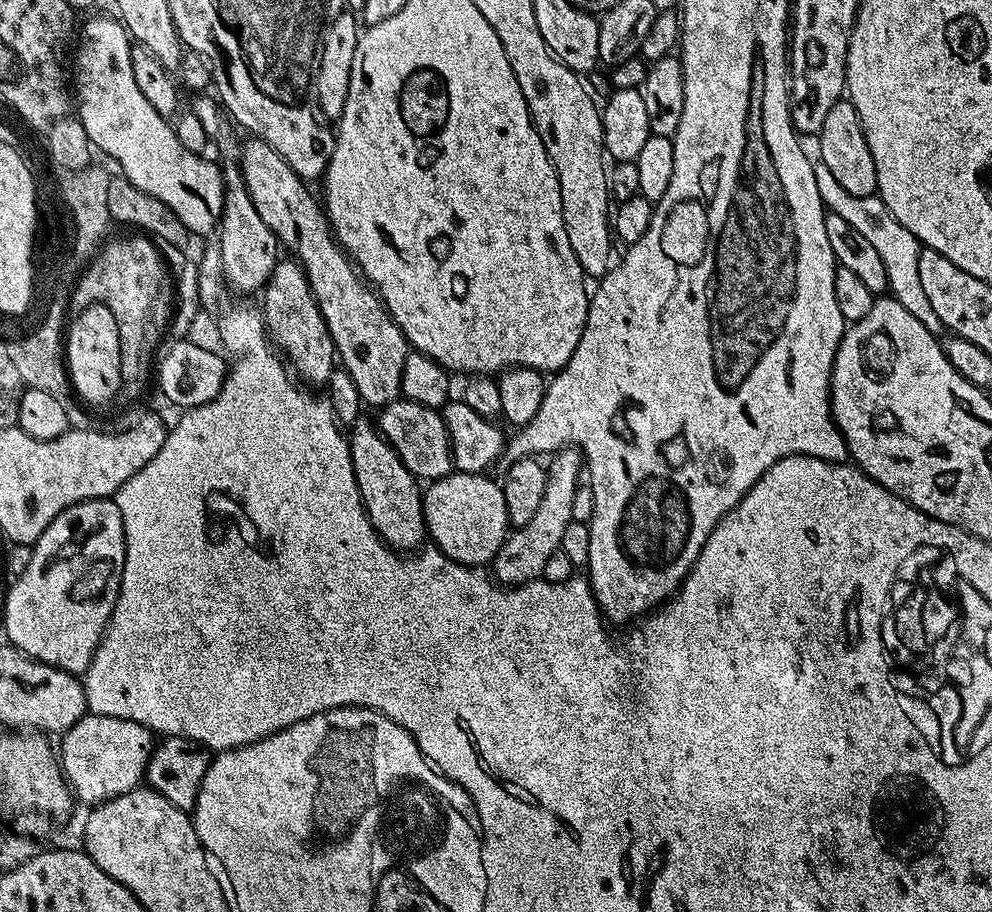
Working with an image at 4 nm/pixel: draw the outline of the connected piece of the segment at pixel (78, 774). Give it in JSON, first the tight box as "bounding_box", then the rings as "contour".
{"bounding_box":[58,714,154,806],"contour":[[[85,714],[58,740],[60,766],[72,795],[87,806],[118,798],[141,787],[144,771],[154,747],[154,734],[138,722],[126,718]]]}

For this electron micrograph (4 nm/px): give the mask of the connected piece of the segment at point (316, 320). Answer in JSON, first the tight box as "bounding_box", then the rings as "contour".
{"bounding_box":[260,259,337,385],"contour":[[[279,259],[263,290],[260,313],[271,343],[283,352],[295,375],[303,382],[325,385],[336,367],[337,355],[325,319],[314,302],[313,292],[299,261]]]}

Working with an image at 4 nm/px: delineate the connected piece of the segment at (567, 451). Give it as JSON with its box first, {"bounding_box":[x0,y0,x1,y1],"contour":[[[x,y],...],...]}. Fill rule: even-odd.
{"bounding_box":[490,448,585,586],"contour":[[[558,448],[551,453],[546,467],[546,490],[542,493],[542,499],[534,518],[526,522],[526,526],[509,531],[504,544],[498,550],[490,565],[490,572],[501,585],[515,586],[528,584],[531,580],[539,580],[550,559],[550,554],[560,550],[562,533],[566,526],[570,526],[573,520],[571,506],[574,494],[582,485],[582,469],[585,467],[583,455],[578,448]]]}

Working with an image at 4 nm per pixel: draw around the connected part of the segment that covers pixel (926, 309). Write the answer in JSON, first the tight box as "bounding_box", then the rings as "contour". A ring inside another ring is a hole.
{"bounding_box":[812,162,942,333],"contour":[[[821,162],[813,163],[812,169],[814,182],[818,182],[818,194],[822,198],[825,209],[850,222],[850,226],[854,226],[854,230],[858,230],[858,234],[862,234],[862,238],[867,238],[874,246],[878,258],[882,258],[882,266],[886,266],[888,292],[898,302],[902,302],[902,306],[906,306],[906,310],[910,310],[910,314],[914,314],[918,322],[925,324],[932,332],[939,333],[942,328],[940,319],[938,314],[934,314],[929,300],[926,299],[918,275],[918,254],[922,247],[920,240],[914,234],[910,234],[910,230],[906,230],[906,226],[902,226],[902,222],[894,218],[894,214],[890,214],[886,202],[882,202],[879,195],[855,197]]]}

